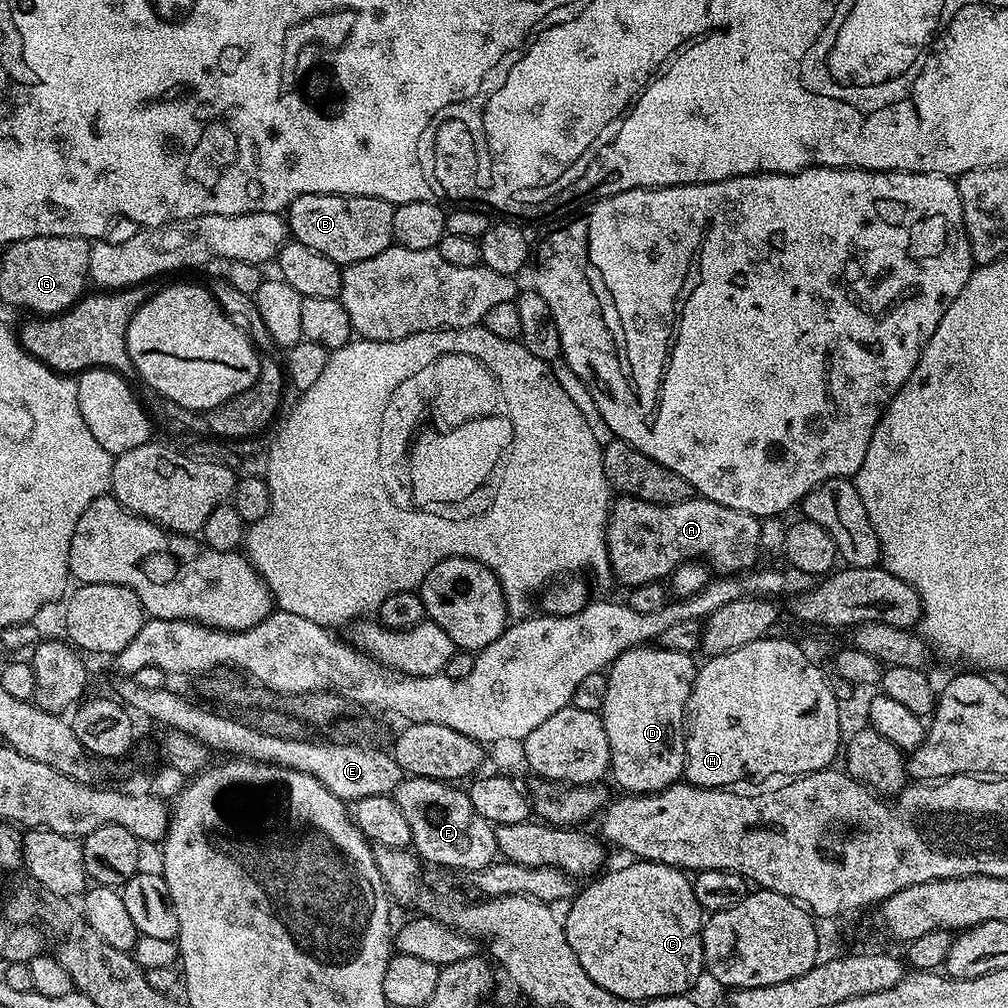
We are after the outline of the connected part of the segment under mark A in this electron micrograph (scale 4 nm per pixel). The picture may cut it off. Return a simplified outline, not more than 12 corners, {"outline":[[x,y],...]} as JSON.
{"outline":[[621,495],[608,561],[627,586],[680,564],[747,572],[761,517],[693,498]]}

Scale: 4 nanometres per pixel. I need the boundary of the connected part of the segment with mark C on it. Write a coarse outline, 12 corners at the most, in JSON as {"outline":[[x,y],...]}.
{"outline":[[650,860],[597,875],[566,942],[618,998],[691,993],[706,919]]}

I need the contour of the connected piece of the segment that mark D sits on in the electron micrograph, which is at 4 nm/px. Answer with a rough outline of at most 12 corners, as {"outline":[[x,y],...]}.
{"outline":[[659,646],[607,669],[611,779],[628,794],[684,776],[698,664]]}

